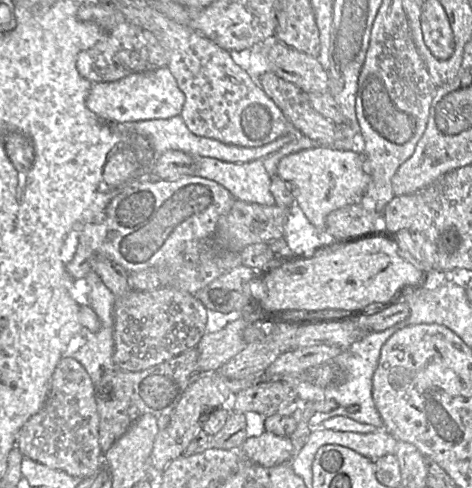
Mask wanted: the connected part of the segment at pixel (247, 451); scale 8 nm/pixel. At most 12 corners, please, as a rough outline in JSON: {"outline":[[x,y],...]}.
{"outline":[[248,437],[241,457],[263,467],[290,462],[289,437]]}

